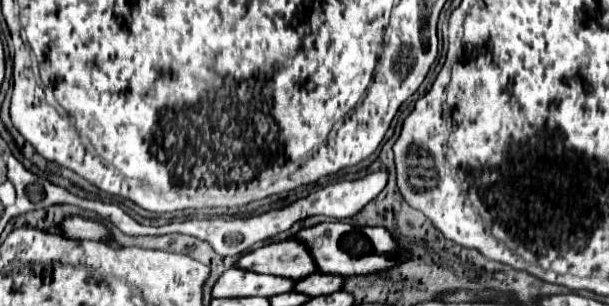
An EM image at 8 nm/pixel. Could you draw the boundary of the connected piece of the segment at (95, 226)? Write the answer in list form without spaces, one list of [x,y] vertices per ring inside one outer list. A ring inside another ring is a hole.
[[[67,217],[61,223],[61,229],[65,231],[65,237],[69,239],[101,239],[101,241],[111,239],[103,223],[81,219],[81,217]]]

